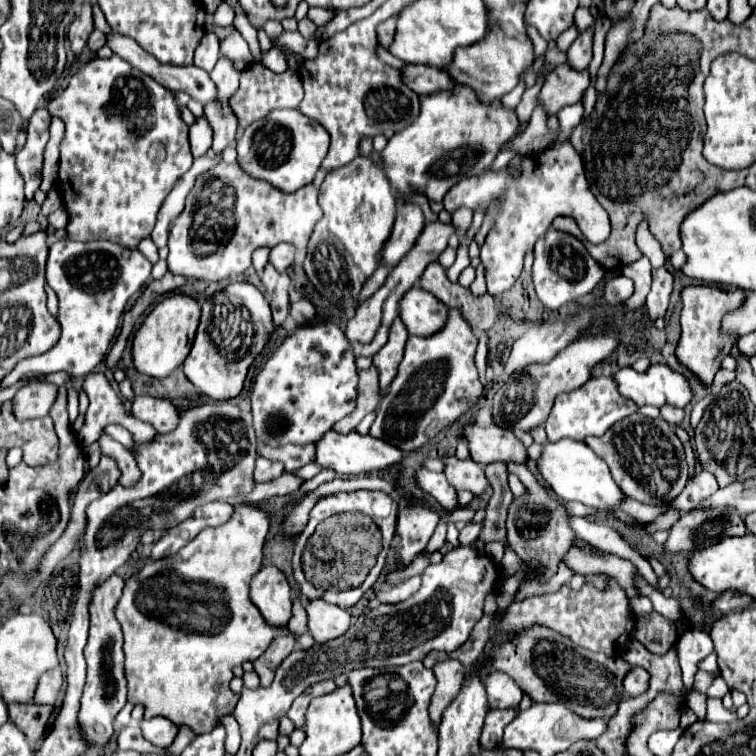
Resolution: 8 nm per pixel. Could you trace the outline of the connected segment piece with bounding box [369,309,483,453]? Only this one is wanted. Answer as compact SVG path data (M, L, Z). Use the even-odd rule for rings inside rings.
M459 309L447 311L447 321L437 333L429 337L411 335L407 339L399 371L377 407L377 417L369 435L395 443L399 449L409 453L423 447L443 427L463 417L483 395L483 385L473 361L475 349L477 333L463 319Z

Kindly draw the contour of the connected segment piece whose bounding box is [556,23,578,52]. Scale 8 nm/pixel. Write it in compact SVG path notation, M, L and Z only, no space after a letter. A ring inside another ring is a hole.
M573 23L570 28L562 32L556 39L556 46L559 50L566 52L578 35L577 28Z

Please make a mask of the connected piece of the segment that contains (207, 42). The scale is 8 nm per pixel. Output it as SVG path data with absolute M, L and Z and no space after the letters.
M205 33L199 47L195 49L193 65L201 67L203 71L213 71L217 61L219 61L219 39L211 33Z

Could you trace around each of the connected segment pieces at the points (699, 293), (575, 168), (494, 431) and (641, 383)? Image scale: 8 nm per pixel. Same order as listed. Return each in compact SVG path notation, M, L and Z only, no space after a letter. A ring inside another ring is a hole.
M691 285L681 291L683 311L681 311L681 339L675 349L675 355L681 365L685 365L707 389L713 383L715 373L721 369L721 361L731 355L737 347L739 337L721 333L721 319L739 309L743 301L749 297L749 291L745 289L721 289L713 285Z
M569 139L557 141L549 149L539 153L533 165L533 171L517 173L513 173L509 167L503 167L499 171L483 171L481 175L463 179L461 183L453 185L443 199L443 205L449 213L467 207L471 211L481 209L483 215L489 215L489 207L499 205L499 213L491 231L487 233L485 245L481 247L479 255L485 265L487 291L497 301L503 293L511 291L523 271L525 253L533 249L535 241L547 233L555 217L563 215L575 219L585 239L593 245L599 245L609 237L609 217L591 193L585 179L581 155L573 149Z
M467 425L461 435L465 437L471 459L475 463L481 463L481 465L489 465L495 461L525 463L525 447L511 431L503 427Z
M661 363L651 365L645 373L623 367L613 375L613 381L617 383L617 391L637 405L661 407L663 403L671 403L675 407L685 407L691 401L687 379Z

